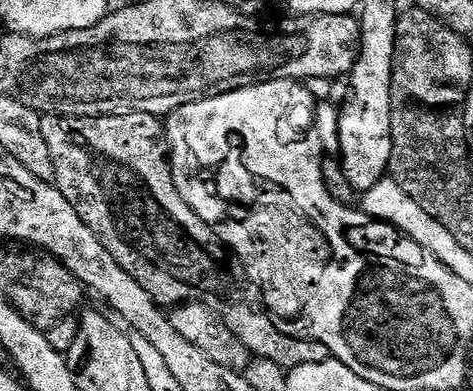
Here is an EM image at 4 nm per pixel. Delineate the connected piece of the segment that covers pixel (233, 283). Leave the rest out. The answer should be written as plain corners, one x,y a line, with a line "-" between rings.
147,113
108,115
107,117
47,115
42,118
41,124
43,125
43,137
47,137
47,149
51,149
51,159
55,165
55,173
57,174
55,186
57,190
63,193
63,197
67,197
67,201
79,213
79,217
87,225
87,229
91,229
91,233
95,233
95,237
99,237
103,249
107,249
107,253
111,253
111,257
115,257
115,261
119,261
119,265
123,265
123,269
127,273
131,273
131,277
135,277
135,281
139,281
139,285
143,285
143,289
147,289
147,293
151,293
153,300
156,303
160,303
162,308
172,309
183,303
202,303
207,305
207,309
213,310
214,313
219,313
219,317
223,317
227,329
231,329
231,333
235,333
235,337
239,337
239,341
243,341
243,345
247,345
250,356
266,359
267,361
275,361
275,365
286,369
292,369
301,365
319,365
323,361
330,359
331,356
327,347
320,344
319,341
289,338
275,327
273,316
270,315
265,307
265,298
262,295
261,288
253,282
246,266
229,247
222,243
216,233
208,227
206,220
202,218
199,212
191,209
191,205
187,205
187,201
183,201
183,197
179,197
179,189
175,189
175,181
173,180
173,169
169,165
165,123
158,116
148,115

